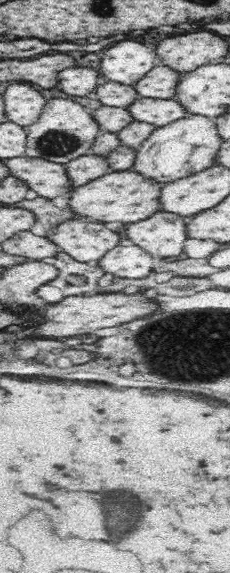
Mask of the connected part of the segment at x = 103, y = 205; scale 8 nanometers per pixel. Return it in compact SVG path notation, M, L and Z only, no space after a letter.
M135 168L110 171L88 184L77 186L70 194L70 204L78 216L94 218L104 223L120 222L127 225L145 220L163 210L161 196L164 184L151 176L144 176Z

